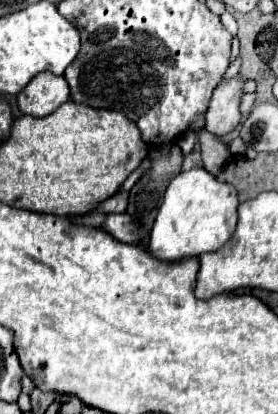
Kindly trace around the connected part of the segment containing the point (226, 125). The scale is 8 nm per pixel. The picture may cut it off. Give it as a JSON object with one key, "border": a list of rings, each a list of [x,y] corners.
{"border":[[[236,76],[228,82],[220,82],[210,100],[206,112],[206,130],[216,138],[232,132],[240,124],[240,98],[244,78]]]}

